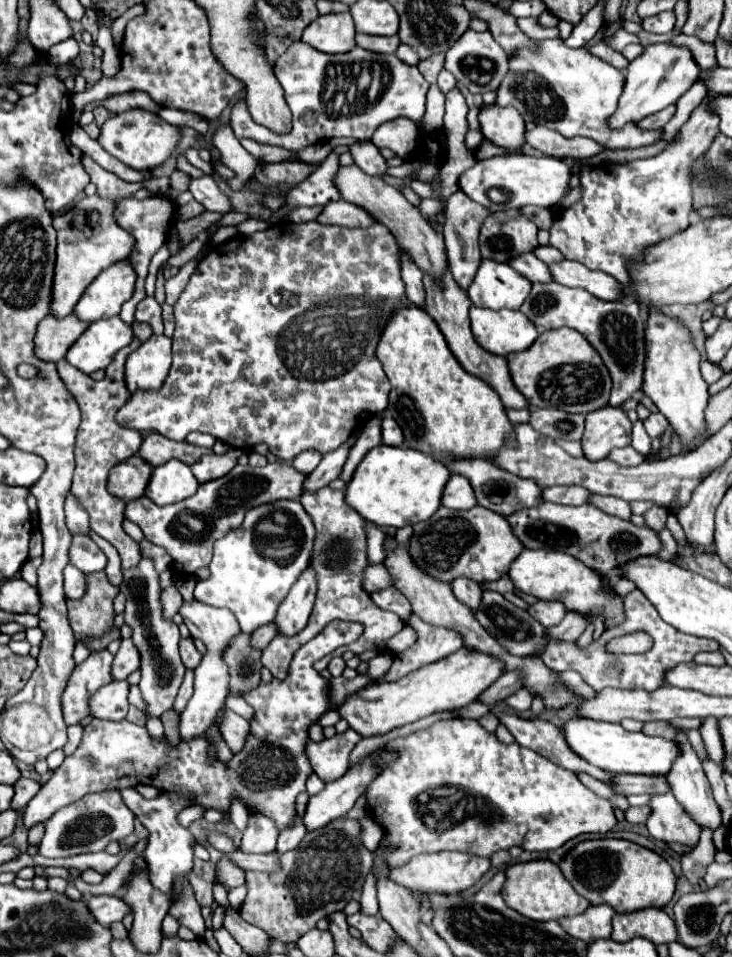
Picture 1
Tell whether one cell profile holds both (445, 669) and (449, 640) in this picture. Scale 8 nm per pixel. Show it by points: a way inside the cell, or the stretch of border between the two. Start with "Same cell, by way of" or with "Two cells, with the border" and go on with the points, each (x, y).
Two cells, with the border (392, 681), (398, 681), (401, 677), (423, 668), (425, 665), (440, 661), (451, 653), (455, 653), (456, 650), (460, 649), (460, 646), (464, 646)

